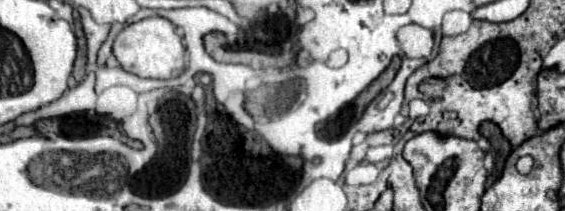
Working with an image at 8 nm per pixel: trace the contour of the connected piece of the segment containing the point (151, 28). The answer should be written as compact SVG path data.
M148 17L126 25L114 41L114 57L120 61L122 69L138 77L150 79L172 79L184 69L184 45L176 27L162 17Z

